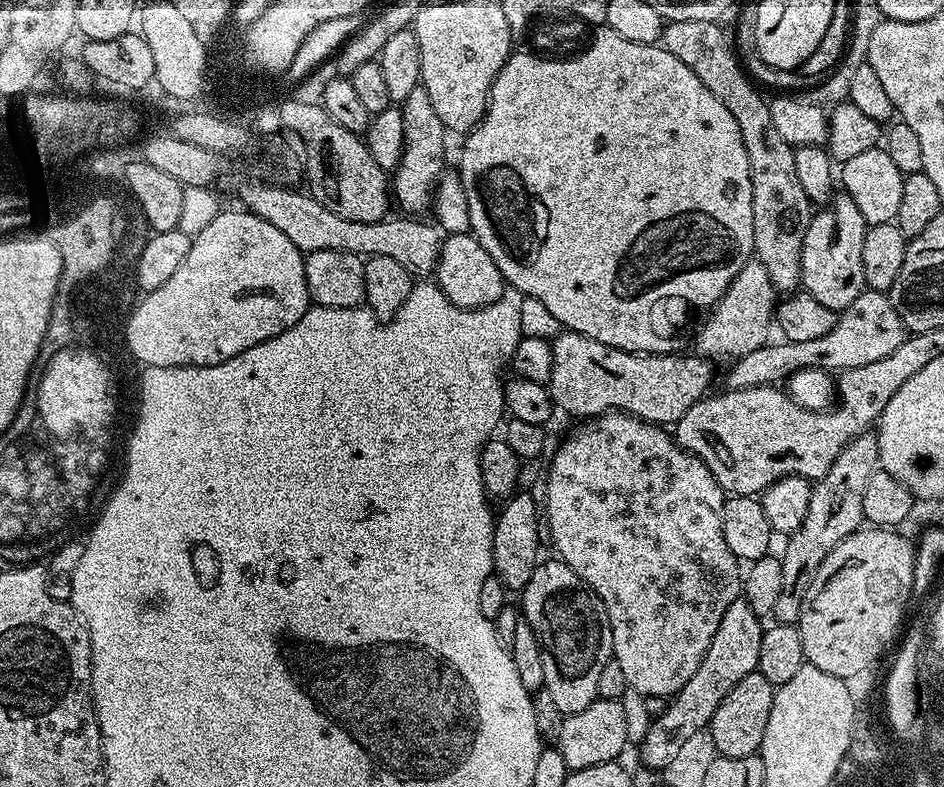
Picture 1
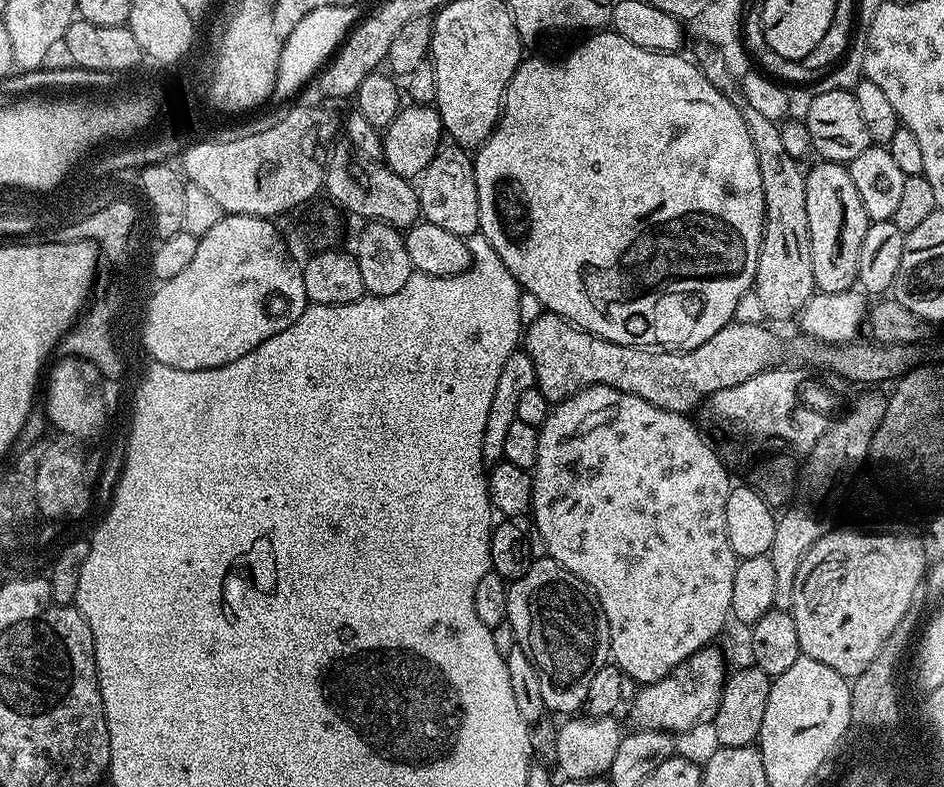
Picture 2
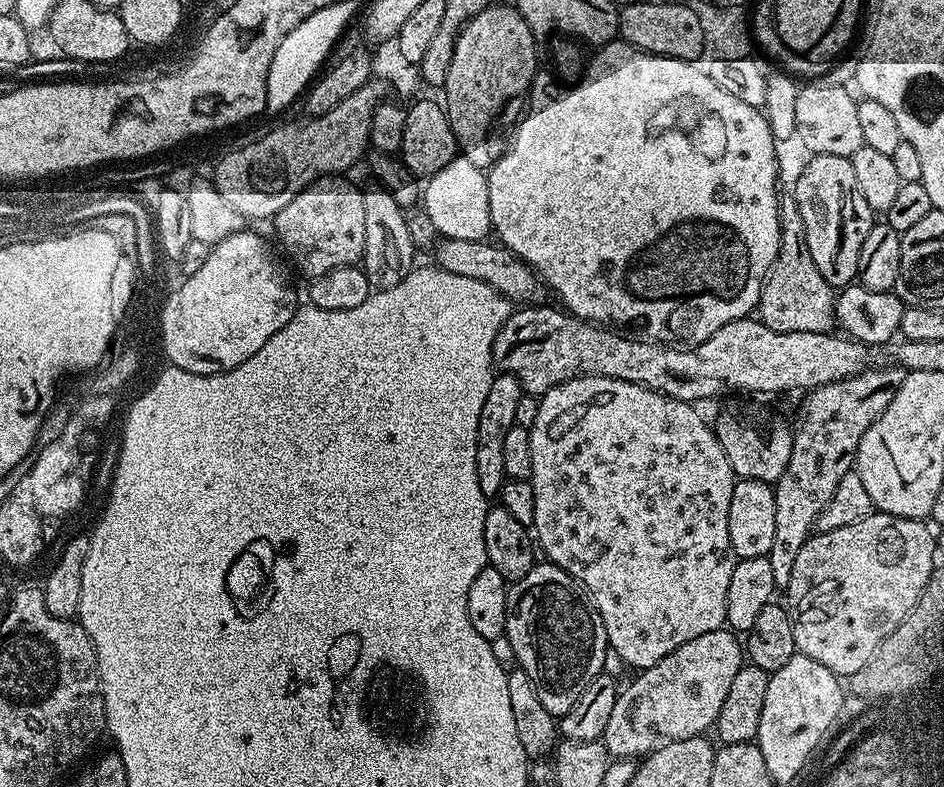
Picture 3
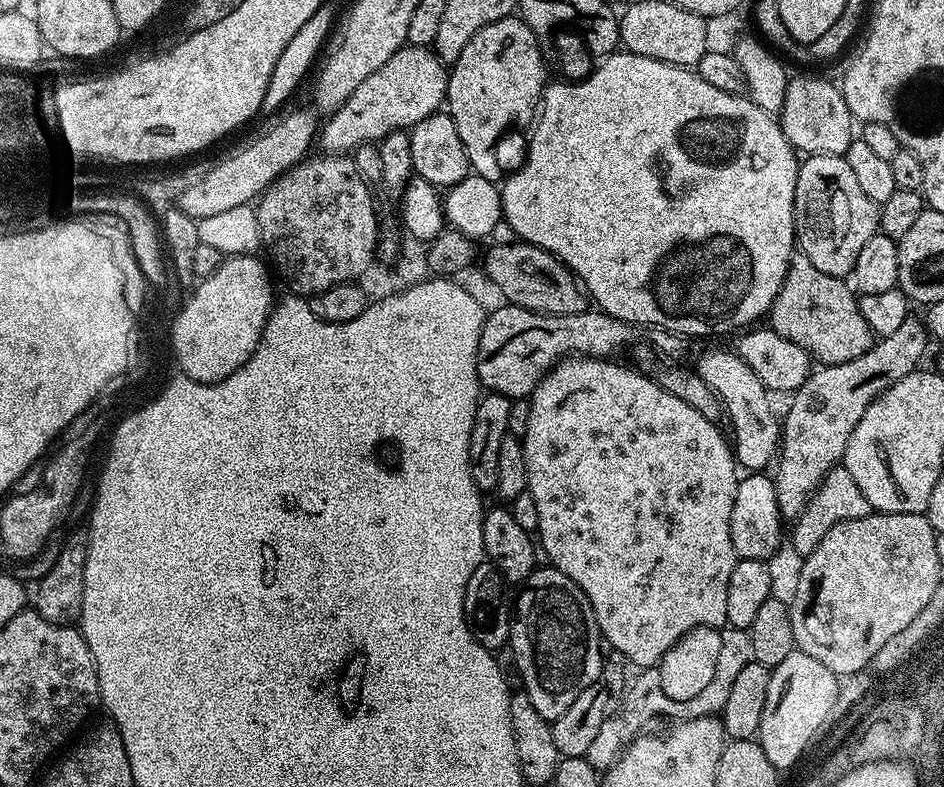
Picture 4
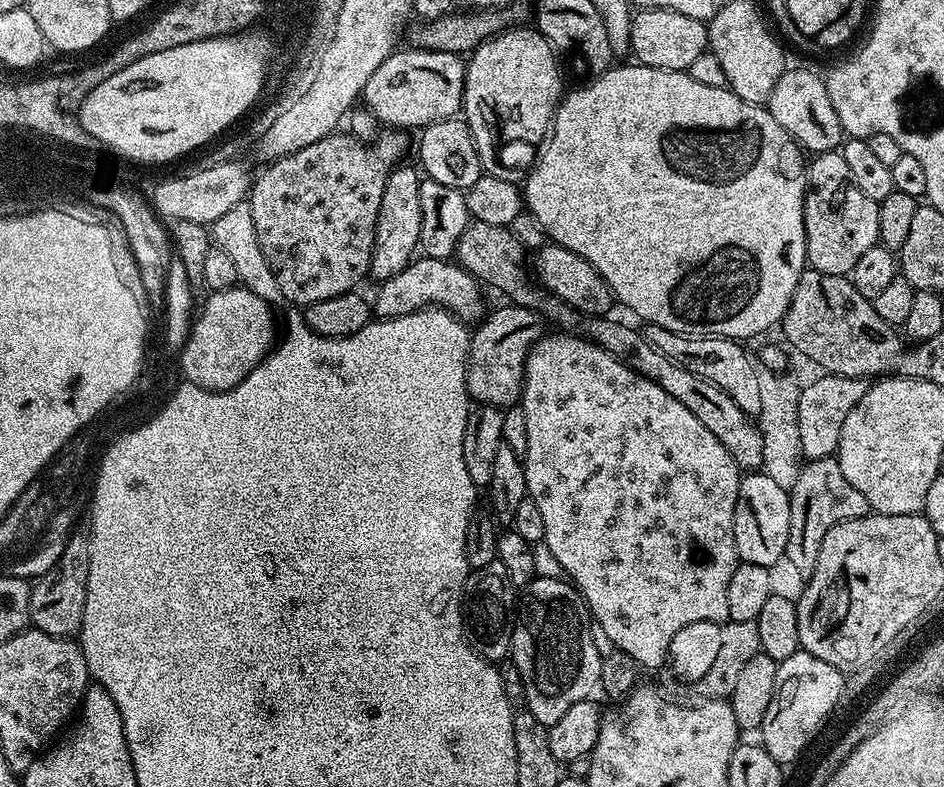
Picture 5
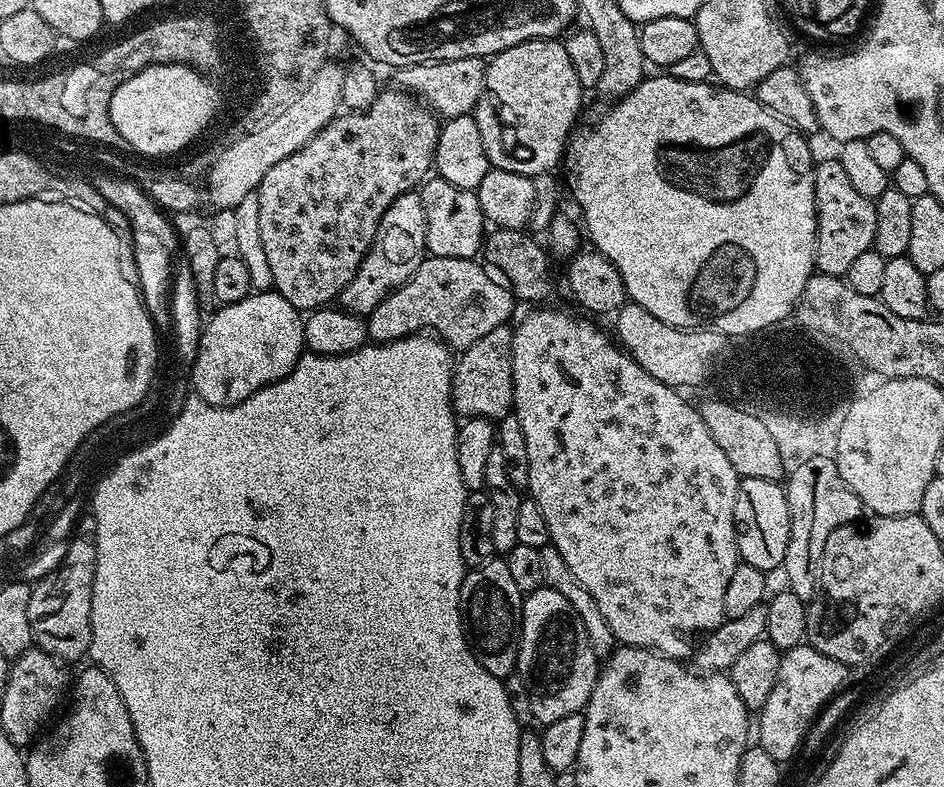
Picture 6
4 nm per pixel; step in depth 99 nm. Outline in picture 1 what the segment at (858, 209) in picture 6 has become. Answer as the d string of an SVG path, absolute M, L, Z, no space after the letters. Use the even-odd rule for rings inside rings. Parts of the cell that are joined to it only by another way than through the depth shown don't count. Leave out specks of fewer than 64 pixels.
M836 194L827 206L813 215L806 230L800 251L800 282L803 291L810 293L814 302L822 302L822 306L834 314L843 312L858 294L866 291L862 274L862 242L868 229L869 225L864 223L862 213L852 199L847 194Z

